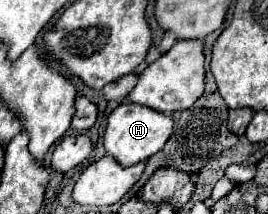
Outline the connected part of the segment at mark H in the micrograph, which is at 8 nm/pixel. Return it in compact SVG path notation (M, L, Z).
M123 102L109 116L103 144L105 144L107 154L115 156L121 166L131 166L137 162L145 162L147 158L157 154L165 146L165 142L169 140L171 132L173 132L173 118L171 116L155 112L155 110L141 106L141 104Z

